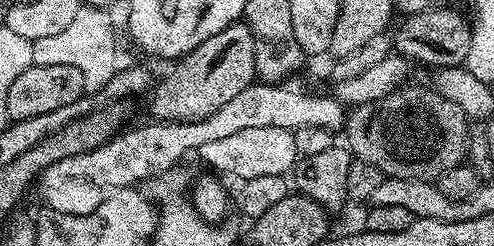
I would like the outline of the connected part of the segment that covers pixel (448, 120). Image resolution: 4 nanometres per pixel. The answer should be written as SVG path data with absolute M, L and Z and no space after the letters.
M403 86L388 94L382 100L374 100L371 104L359 104L347 115L344 125L346 132L345 147L349 148L354 160L368 162L368 166L376 166L386 178L412 178L437 182L448 170L466 160L466 134L468 121L464 110L456 106L448 98L435 92L433 87L410 88Z

